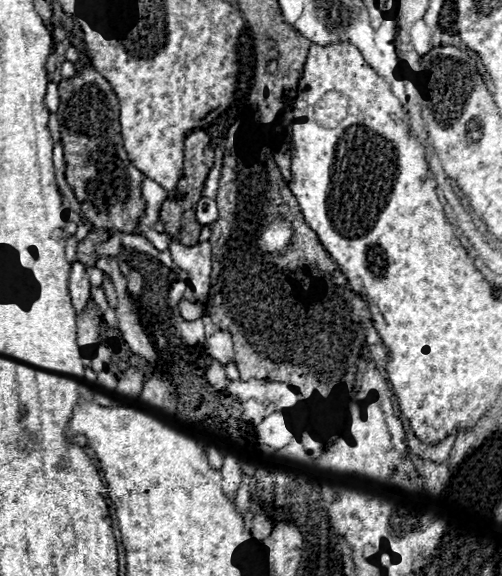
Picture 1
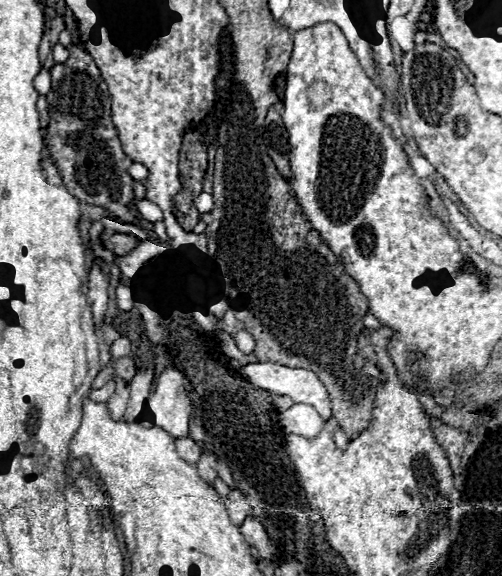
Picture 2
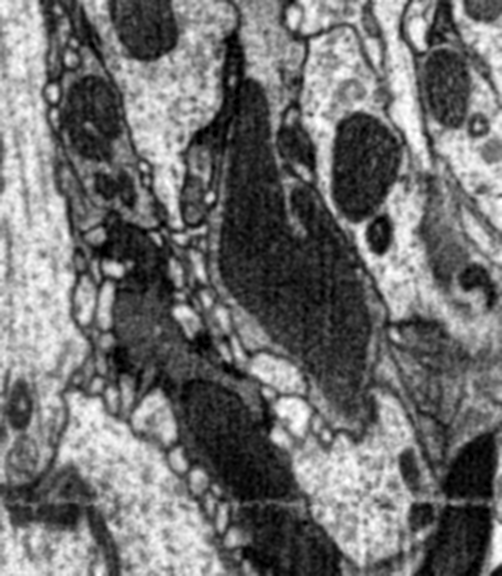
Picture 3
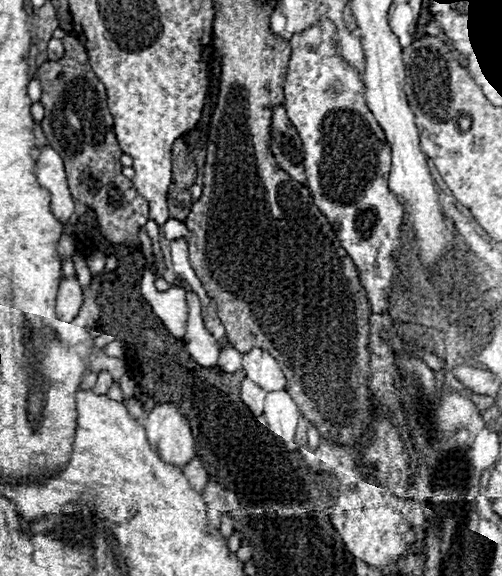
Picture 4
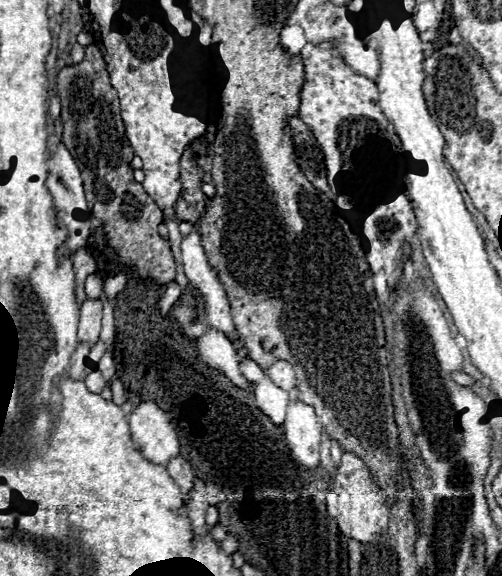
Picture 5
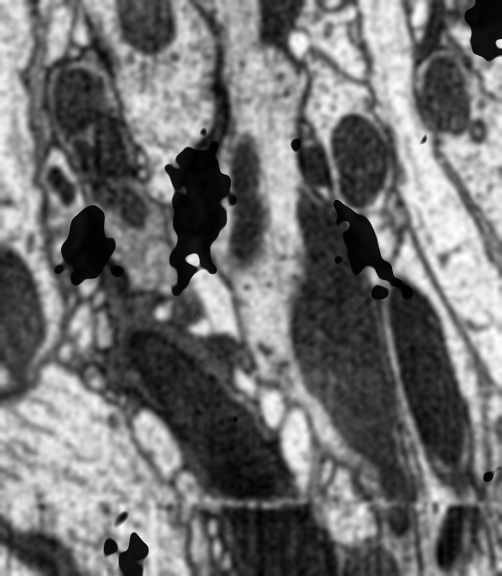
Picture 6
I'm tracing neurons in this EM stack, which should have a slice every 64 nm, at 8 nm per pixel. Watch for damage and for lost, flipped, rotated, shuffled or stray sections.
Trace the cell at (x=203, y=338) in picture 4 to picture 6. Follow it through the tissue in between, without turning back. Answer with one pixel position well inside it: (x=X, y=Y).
(x=242, y=381)

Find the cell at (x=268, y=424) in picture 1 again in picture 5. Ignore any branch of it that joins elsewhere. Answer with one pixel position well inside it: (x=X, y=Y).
(x=303, y=433)

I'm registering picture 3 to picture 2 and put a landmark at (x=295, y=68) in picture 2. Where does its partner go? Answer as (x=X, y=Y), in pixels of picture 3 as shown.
(x=310, y=73)

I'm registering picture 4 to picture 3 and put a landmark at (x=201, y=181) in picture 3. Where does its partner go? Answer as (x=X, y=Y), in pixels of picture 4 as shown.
(x=186, y=174)

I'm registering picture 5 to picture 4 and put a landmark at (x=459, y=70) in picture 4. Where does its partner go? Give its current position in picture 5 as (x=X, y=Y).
(x=483, y=76)

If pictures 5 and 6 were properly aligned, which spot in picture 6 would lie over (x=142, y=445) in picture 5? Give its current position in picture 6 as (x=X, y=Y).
(x=146, y=446)

